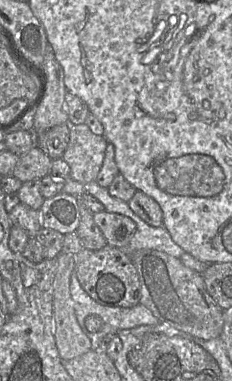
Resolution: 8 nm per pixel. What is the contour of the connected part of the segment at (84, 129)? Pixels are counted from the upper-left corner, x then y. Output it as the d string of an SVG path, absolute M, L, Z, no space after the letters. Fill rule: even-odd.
M86 124L70 125L70 139L62 156L70 167L70 178L82 184L95 181L102 167L108 141L94 134Z

